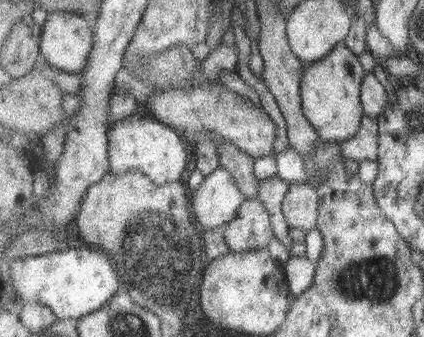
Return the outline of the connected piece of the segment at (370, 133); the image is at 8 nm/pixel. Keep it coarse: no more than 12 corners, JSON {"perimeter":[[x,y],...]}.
{"perimeter":[[364,115],[359,132],[339,143],[353,164],[379,158],[379,121]]}

